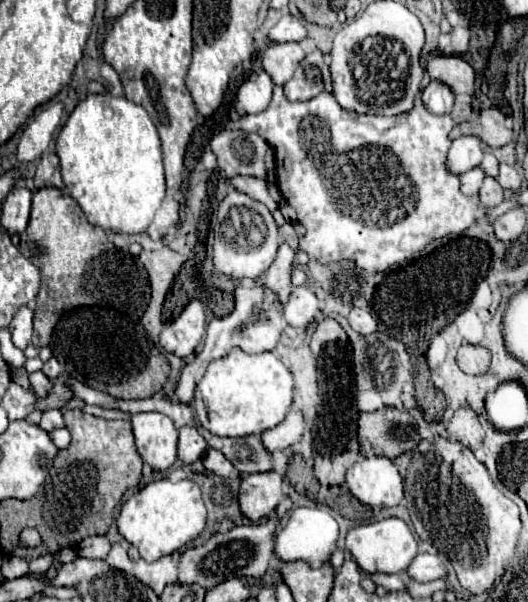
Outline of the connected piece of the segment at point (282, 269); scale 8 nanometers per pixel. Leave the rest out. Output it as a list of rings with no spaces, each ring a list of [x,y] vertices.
[[[282,243],[278,249],[276,261],[268,269],[268,273],[262,277],[262,285],[276,295],[278,305],[284,305],[292,291],[290,271],[294,269],[294,257],[296,257],[296,251],[288,243]]]

